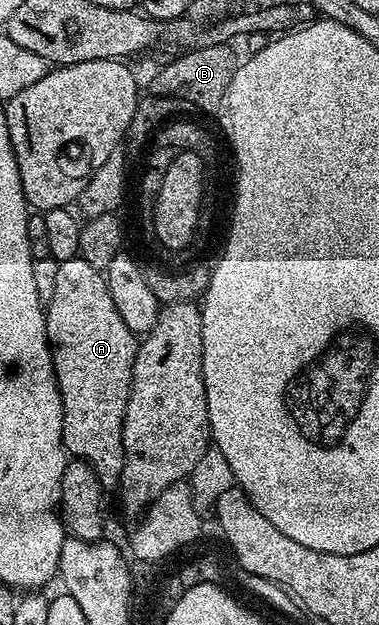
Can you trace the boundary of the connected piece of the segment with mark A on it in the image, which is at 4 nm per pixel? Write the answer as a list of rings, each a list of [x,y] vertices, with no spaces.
[[[79,255],[60,262],[58,280],[54,286],[54,299],[46,303],[46,316],[48,344],[52,346],[52,362],[64,412],[64,448],[73,458],[84,461],[99,473],[100,484],[105,490],[115,490],[119,486],[120,473],[124,469],[122,427],[132,386],[137,334],[132,333],[130,327],[126,327],[126,323],[122,323],[118,307],[114,307],[114,299],[110,299],[105,274],[86,263],[86,259]]]

